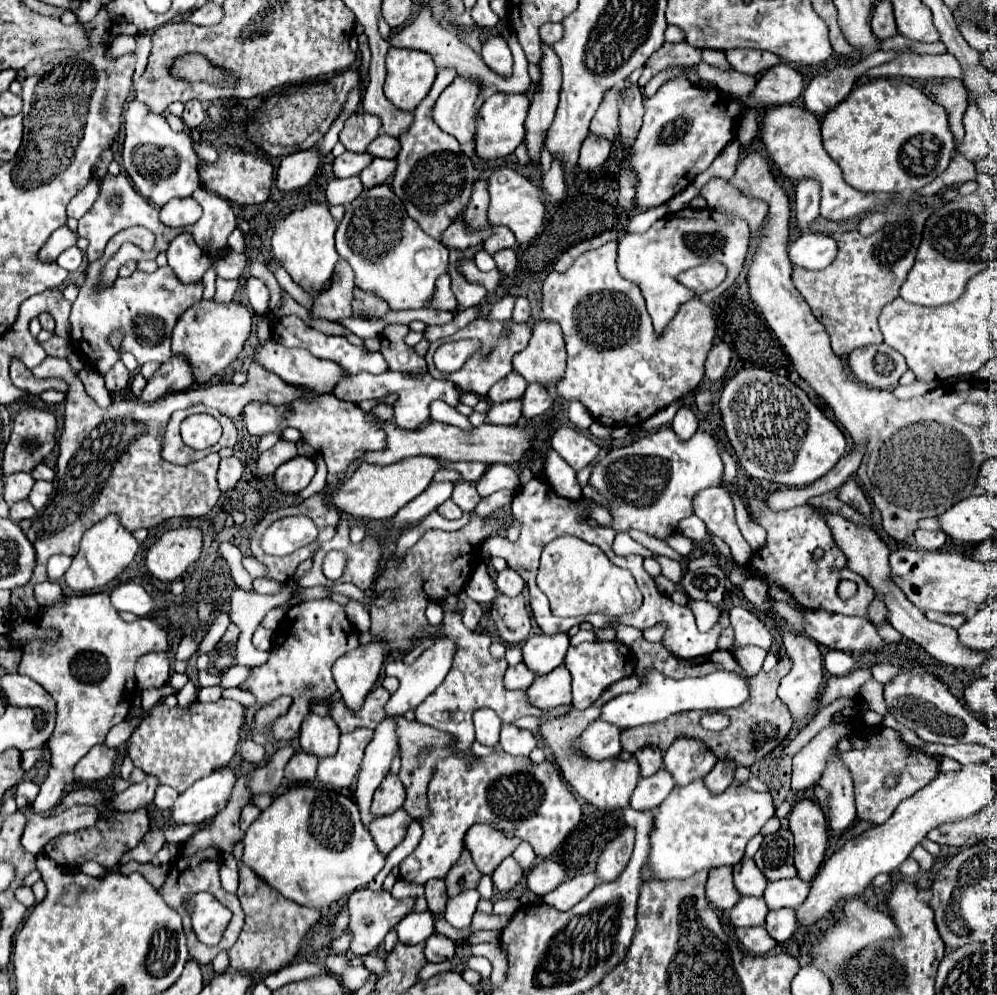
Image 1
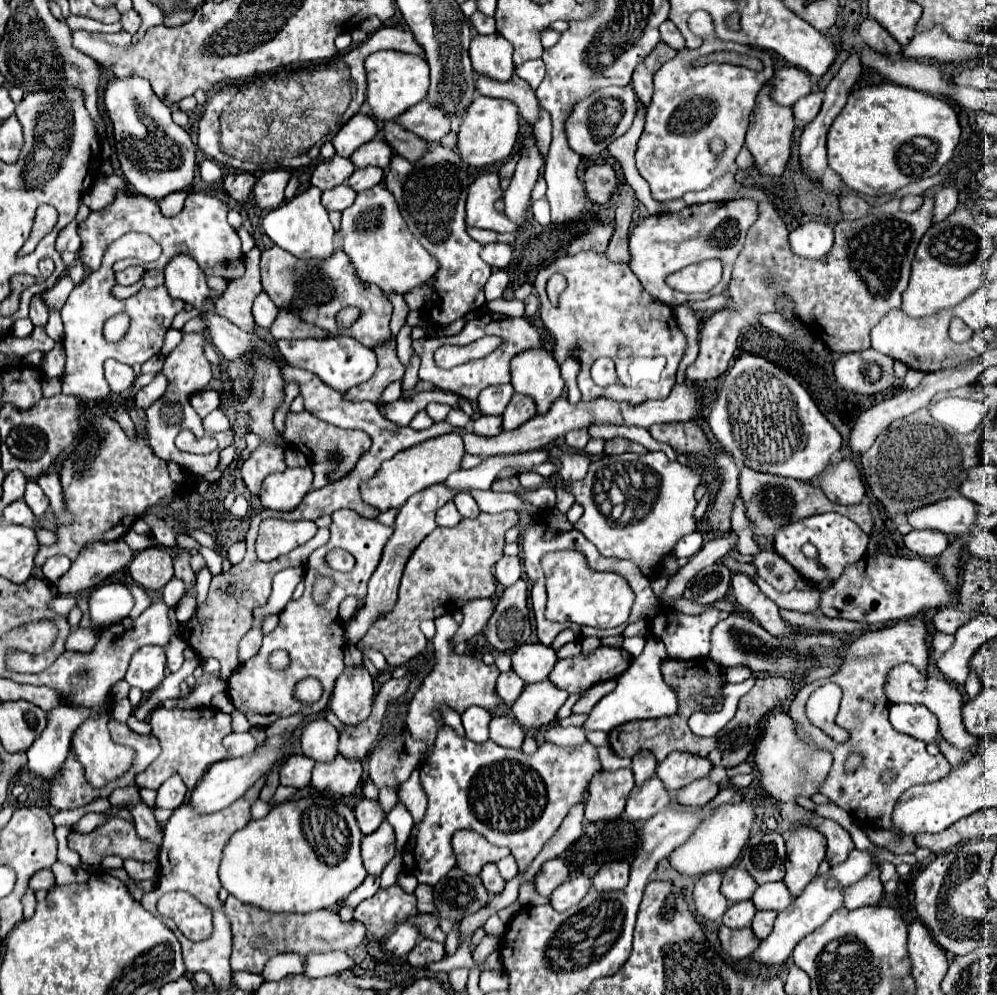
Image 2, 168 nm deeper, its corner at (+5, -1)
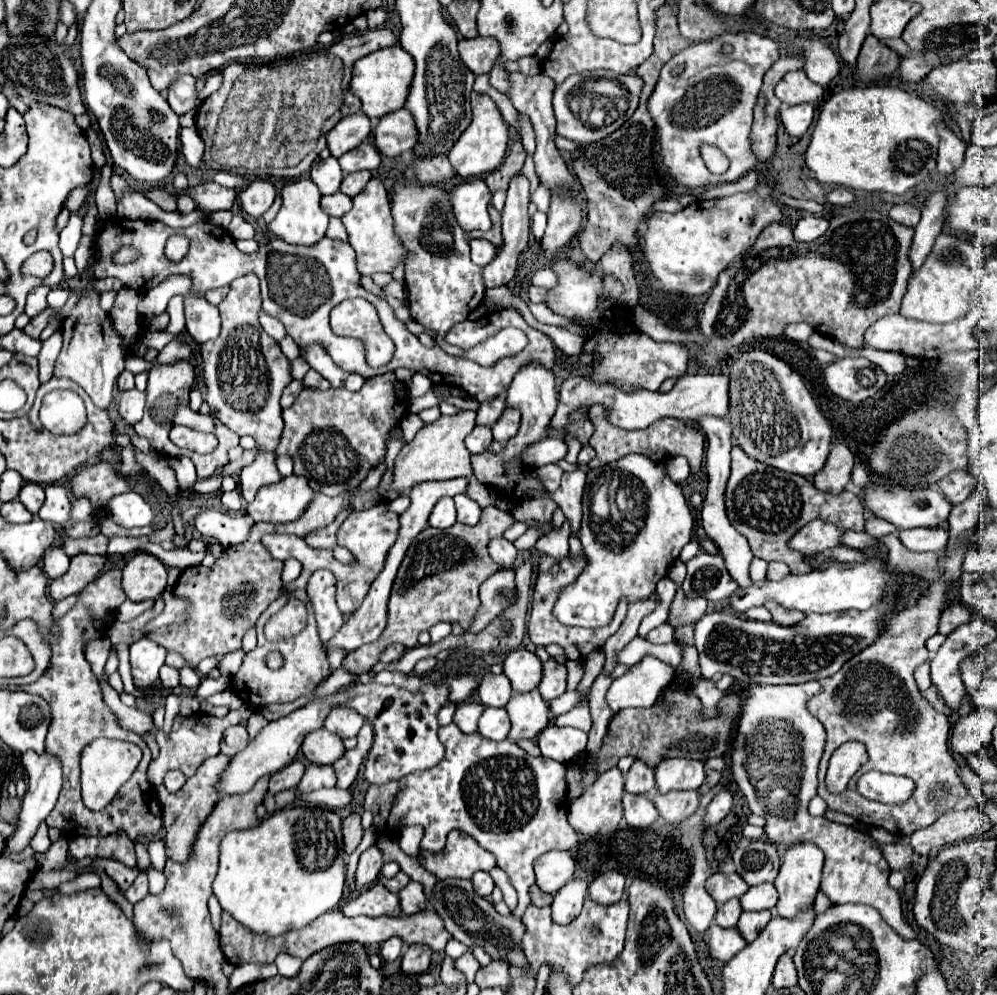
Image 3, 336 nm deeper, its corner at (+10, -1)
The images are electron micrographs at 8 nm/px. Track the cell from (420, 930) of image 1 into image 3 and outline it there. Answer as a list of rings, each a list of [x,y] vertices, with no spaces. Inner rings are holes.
[[[390,938],[390,940],[386,940],[386,942],[382,944],[382,948],[380,948],[382,960],[384,960],[384,962],[394,962],[394,960],[398,960],[400,954],[402,954],[402,946],[404,946],[404,942],[402,942],[400,938]]]

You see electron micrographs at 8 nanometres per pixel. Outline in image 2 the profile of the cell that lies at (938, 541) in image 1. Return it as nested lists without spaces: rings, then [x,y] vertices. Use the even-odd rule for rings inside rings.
[[[911,530],[905,536],[905,546],[923,558],[937,558],[947,544],[947,536],[937,530]]]

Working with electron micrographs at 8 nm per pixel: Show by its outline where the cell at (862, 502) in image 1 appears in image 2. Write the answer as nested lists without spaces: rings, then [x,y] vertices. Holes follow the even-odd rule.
[[[843,458],[837,464],[831,464],[821,474],[819,482],[827,498],[837,504],[857,504],[865,496],[865,486],[863,486],[859,468],[849,458]]]

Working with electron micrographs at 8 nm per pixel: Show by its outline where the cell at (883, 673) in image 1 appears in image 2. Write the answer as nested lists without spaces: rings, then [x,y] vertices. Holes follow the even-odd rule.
[[[901,664],[901,666],[895,666],[895,670],[891,670],[885,690],[887,690],[889,702],[893,702],[893,704],[899,704],[899,702],[925,704],[939,718],[939,728],[941,728],[943,738],[949,744],[953,744],[955,748],[967,750],[967,748],[979,744],[979,738],[971,738],[971,734],[967,734],[967,730],[963,730],[963,722],[961,722],[961,694],[947,680],[931,678],[931,676],[915,670],[915,666],[911,666],[911,664]]]

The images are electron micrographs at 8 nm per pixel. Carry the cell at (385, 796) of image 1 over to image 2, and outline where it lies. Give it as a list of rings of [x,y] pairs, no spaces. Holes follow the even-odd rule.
[[[361,800],[355,808],[355,818],[359,824],[361,834],[371,834],[379,828],[379,824],[385,820],[385,814],[379,808],[379,802],[371,800]]]

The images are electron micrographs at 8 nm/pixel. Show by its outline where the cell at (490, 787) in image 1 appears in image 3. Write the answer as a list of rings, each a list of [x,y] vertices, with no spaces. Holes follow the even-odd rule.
[[[456,724],[442,726],[438,736],[446,750],[438,766],[418,770],[386,786],[370,786],[364,808],[374,812],[374,824],[382,834],[386,834],[386,826],[422,824],[424,838],[420,848],[426,852],[442,852],[446,836],[454,828],[470,834],[496,856],[496,864],[508,874],[518,892],[518,906],[512,916],[522,918],[530,904],[528,888],[534,884],[532,862],[548,850],[570,850],[578,842],[578,832],[567,820],[564,764],[544,756],[528,756],[510,740],[496,744],[480,734],[468,736]],[[508,808],[514,812],[510,814],[512,822],[508,822]],[[528,810],[535,812],[531,820],[516,818],[518,812]]]

